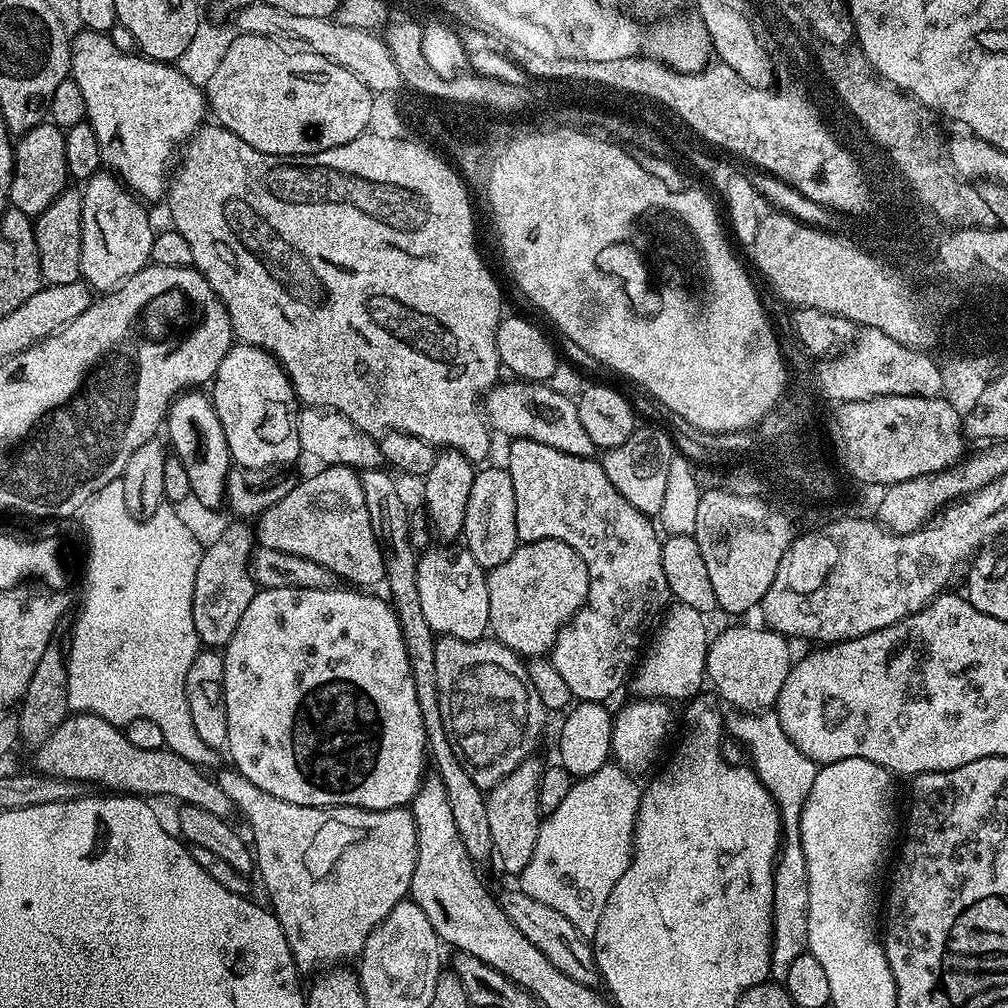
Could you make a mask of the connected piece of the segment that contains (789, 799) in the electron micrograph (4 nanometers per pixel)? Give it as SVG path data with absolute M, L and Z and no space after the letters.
M765 710L763 712L753 712L751 714L732 714L732 717L727 717L726 728L729 733L733 732L742 743L748 744L748 752L752 755L752 761L750 761L750 767L753 772L756 773L758 779L760 779L766 786L766 790L774 798L774 802L780 807L780 823L782 825L782 832L787 839L780 845L780 851L778 853L778 859L774 869L774 910L772 911L772 971L770 973L771 979L776 982L783 982L786 978L786 973L790 971L792 963L799 958L802 953L808 951L808 875L806 874L806 858L802 854L802 846L800 845L800 819L802 818L802 810L804 809L804 803L806 798L810 794L810 786L814 786L814 778L818 771L818 765L815 764L810 758L806 758L806 754L802 754L802 750L798 750L798 746L794 746L794 742L790 742L790 738L786 738L786 730L782 730L782 722L778 722L775 711Z

